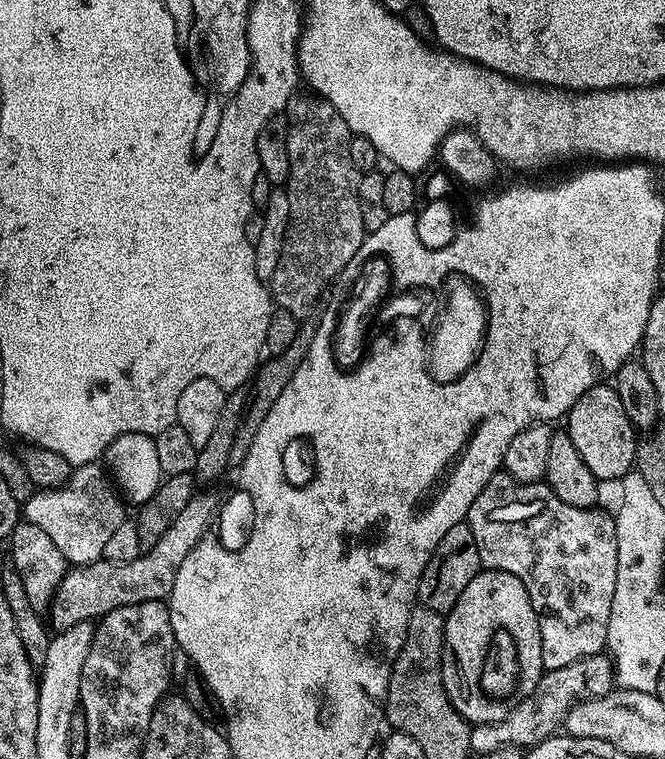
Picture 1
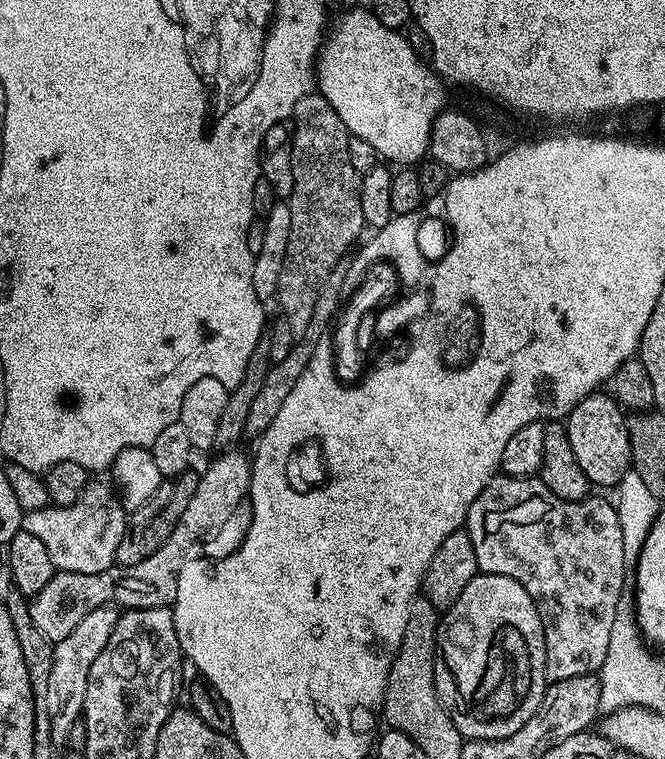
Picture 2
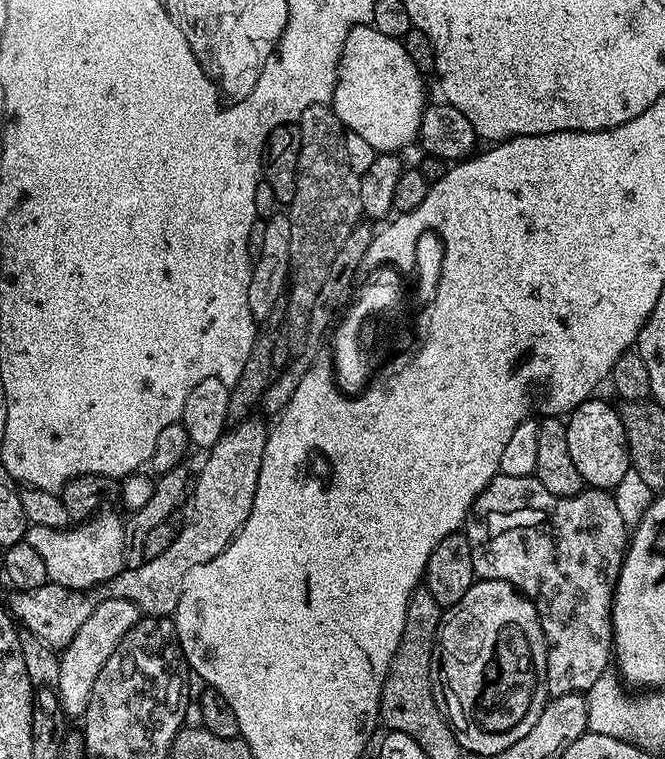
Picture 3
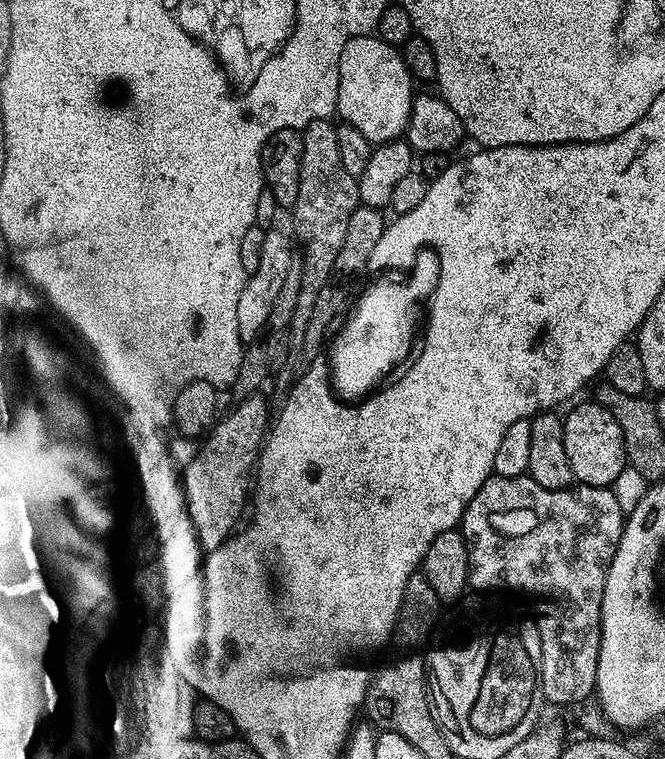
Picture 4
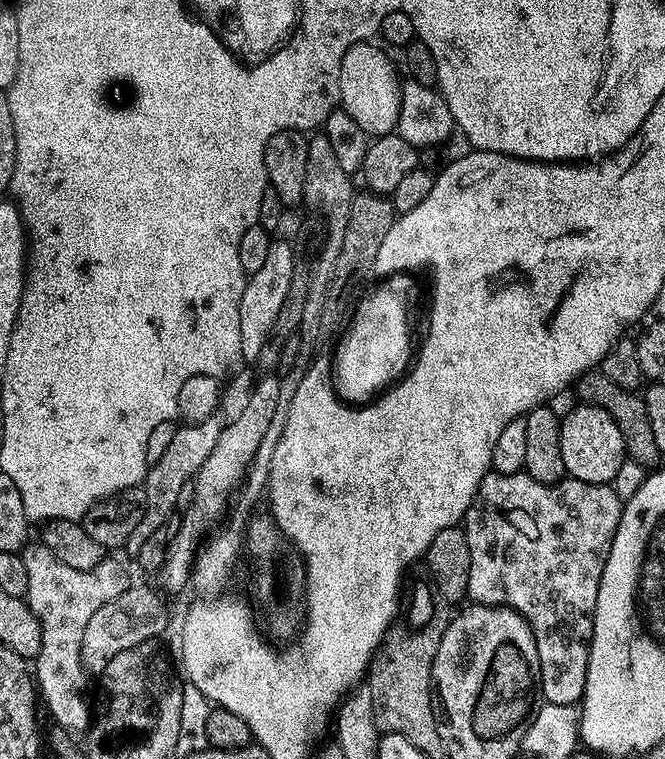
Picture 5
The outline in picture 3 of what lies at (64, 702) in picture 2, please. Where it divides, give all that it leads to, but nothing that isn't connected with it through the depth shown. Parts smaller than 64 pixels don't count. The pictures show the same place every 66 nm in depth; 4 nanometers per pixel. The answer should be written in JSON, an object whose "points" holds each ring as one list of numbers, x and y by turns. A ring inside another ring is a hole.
{"points":[[104,598,97,604,90,618,78,626,78,634,59,653,58,680,54,684,61,709,68,718,83,717,90,706,90,694,94,694,94,681,98,678,98,670,106,664,106,658,114,654,118,642,142,619,142,614,134,606,134,602,126,602,126,598]]}

